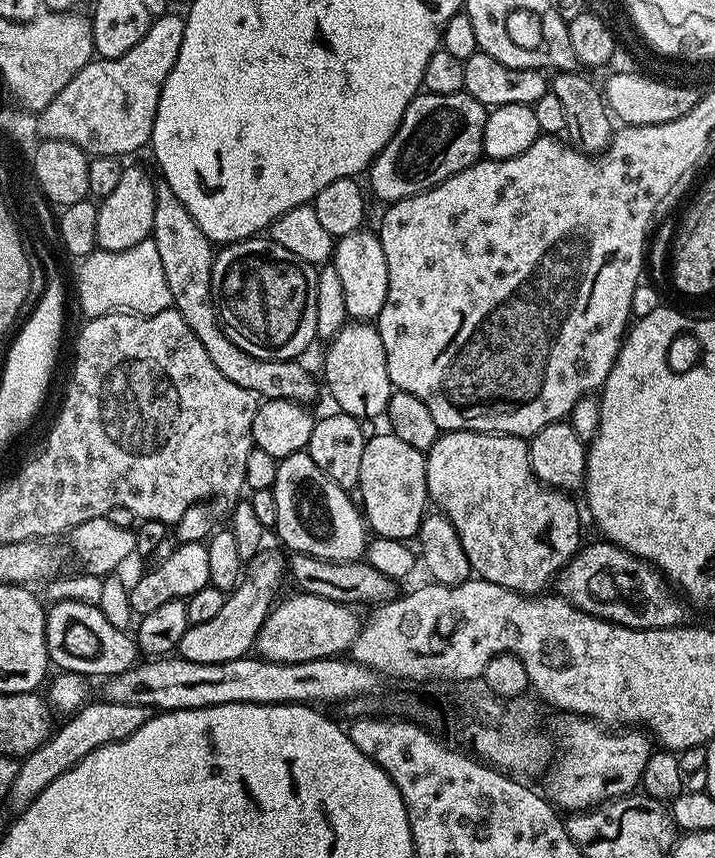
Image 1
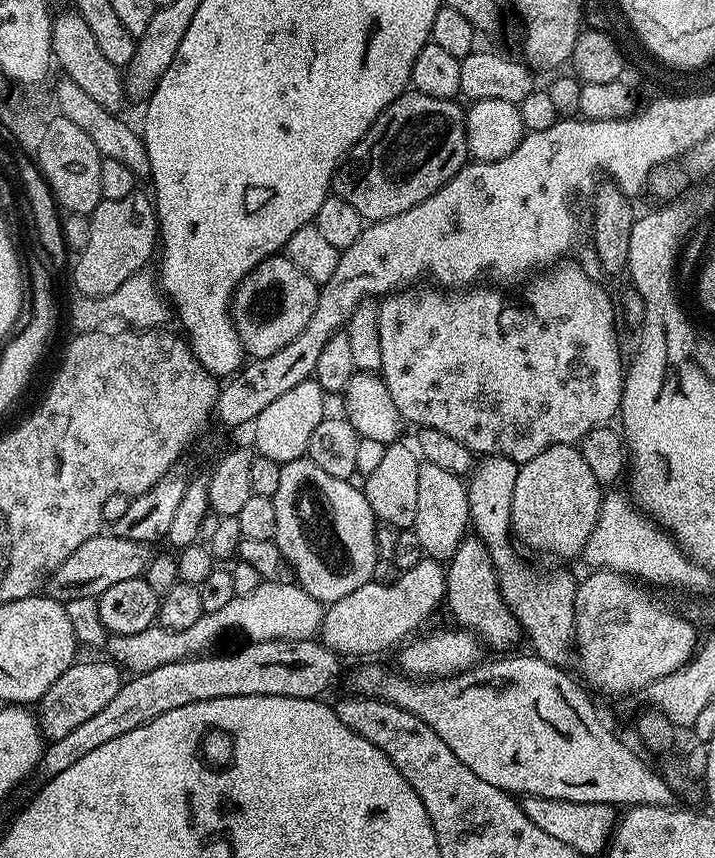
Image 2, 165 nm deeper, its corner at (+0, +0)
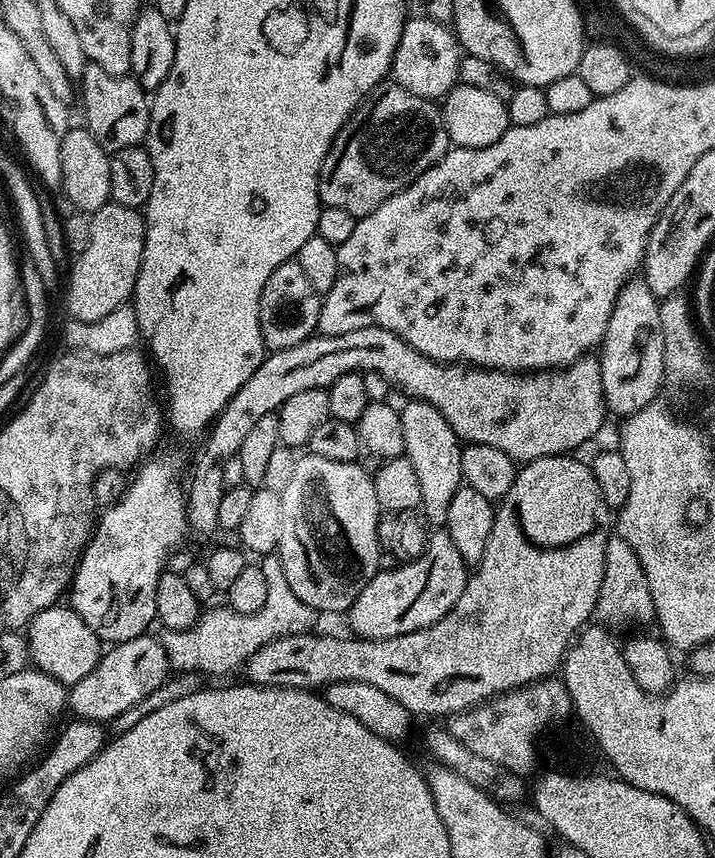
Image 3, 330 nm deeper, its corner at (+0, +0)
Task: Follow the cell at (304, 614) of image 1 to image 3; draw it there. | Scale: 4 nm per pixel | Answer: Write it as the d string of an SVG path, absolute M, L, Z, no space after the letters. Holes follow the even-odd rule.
M436 530L428 537L424 552L416 560L401 563L400 568L381 570L354 598L346 613L348 624L362 640L385 640L438 622L452 609L462 594L470 575L469 565L458 554L447 531Z

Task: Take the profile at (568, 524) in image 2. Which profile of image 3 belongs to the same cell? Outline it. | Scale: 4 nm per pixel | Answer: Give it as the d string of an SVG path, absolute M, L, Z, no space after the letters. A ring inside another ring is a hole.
M565 454L562 456L543 456L537 460L529 460L517 471L516 477L514 478L514 486L510 486L510 490L505 494L503 500L499 501L498 507L496 508L496 517L494 518L494 526L490 529L490 538L486 542L486 550L482 553L482 558L474 566L474 571L469 575L466 586L462 590L462 594L458 598L458 602L454 602L454 606L449 612L444 615L441 620L434 622L430 626L426 626L422 630L414 630L410 634L402 634L401 636L395 636L394 638L386 638L385 640L362 640L359 638L351 638L347 640L344 636L316 636L317 634L309 633L298 633L296 635L278 637L276 640L267 642L260 650L258 650L252 657L247 660L246 671L248 670L248 676L246 676L247 683L258 684L261 688L303 688L305 690L323 690L328 687L329 684L336 682L366 682L370 686L378 686L378 690L382 690L390 698L394 698L394 702L402 702L402 706L406 706L406 710L415 714L417 717L420 716L444 716L443 718L451 717L453 714L458 712L464 712L468 708L475 708L477 704L483 704L485 700L491 700L493 696L500 696L503 692L513 692L516 688L525 688L527 684L533 684L536 680L547 680L553 675L552 672L561 667L564 662L564 655L568 653L570 645L575 641L578 633L589 623L588 620L591 616L594 616L596 612L596 603L600 597L600 591L602 590L602 574L604 573L604 559L606 558L606 542L610 535L610 509L606 502L603 500L602 490L599 488L598 482L595 480L595 476L592 473L591 467L587 463L575 460L577 457L572 454Z

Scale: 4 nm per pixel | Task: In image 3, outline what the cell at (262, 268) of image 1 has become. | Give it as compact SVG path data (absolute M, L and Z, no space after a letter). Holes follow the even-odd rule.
M295 259L278 266L278 270L274 270L270 278L266 278L266 286L262 286L262 298L258 310L265 349L277 352L290 346L298 346L298 342L307 340L317 331L316 323L321 303L321 293L316 292L314 286L310 286L306 273Z

